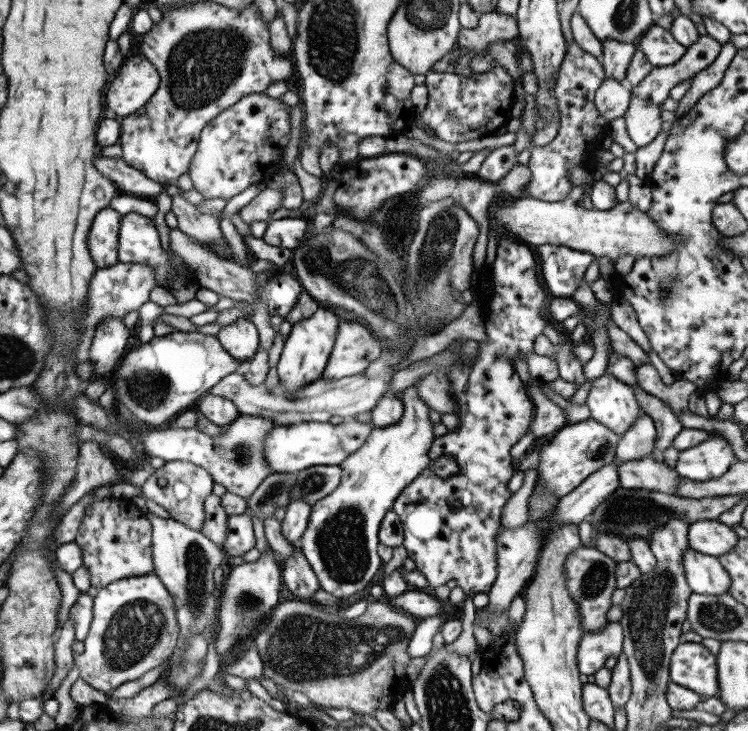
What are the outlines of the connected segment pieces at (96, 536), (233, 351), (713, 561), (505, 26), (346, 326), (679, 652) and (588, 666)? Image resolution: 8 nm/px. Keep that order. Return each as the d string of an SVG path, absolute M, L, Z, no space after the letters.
M111 497L91 502L83 512L72 542L81 549L82 565L89 573L90 586L96 589L125 577L153 573L151 523L133 499Z
M245 317L222 326L216 334L220 345L235 360L247 362L258 347L258 332L255 325Z
M685 548L681 554L684 577L692 593L719 596L727 593L730 578L720 566L718 558L691 548Z
M491 12L480 16L478 26L473 29L460 28L457 33L458 49L467 49L473 53L485 53L487 44L496 41L510 43L518 37L517 21L515 16Z
M341 321L321 377L332 381L359 374L370 361L379 356L382 347L367 325L356 321Z
M680 642L671 653L668 677L671 682L688 688L701 696L713 697L718 692L716 655L711 654L701 643Z
M619 622L583 634L578 642L576 659L581 674L593 674L604 666L608 656L617 658L622 652L622 628Z

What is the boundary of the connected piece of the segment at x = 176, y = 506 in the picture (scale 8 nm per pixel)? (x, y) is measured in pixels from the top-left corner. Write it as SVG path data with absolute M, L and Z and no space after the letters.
M165 461L161 468L153 469L153 473L140 487L143 497L152 500L157 506L185 527L200 531L203 524L203 501L212 493L213 481L207 470L187 463L187 461Z

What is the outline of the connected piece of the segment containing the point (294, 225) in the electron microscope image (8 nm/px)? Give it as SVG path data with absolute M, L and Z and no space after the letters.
M286 217L277 220L269 220L261 240L265 244L294 249L309 234L311 224L309 219Z

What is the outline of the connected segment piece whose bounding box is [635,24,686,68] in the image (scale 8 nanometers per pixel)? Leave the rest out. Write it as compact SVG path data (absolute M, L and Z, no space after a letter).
M652 25L635 44L652 67L667 67L685 55L686 48L673 41L669 30Z

